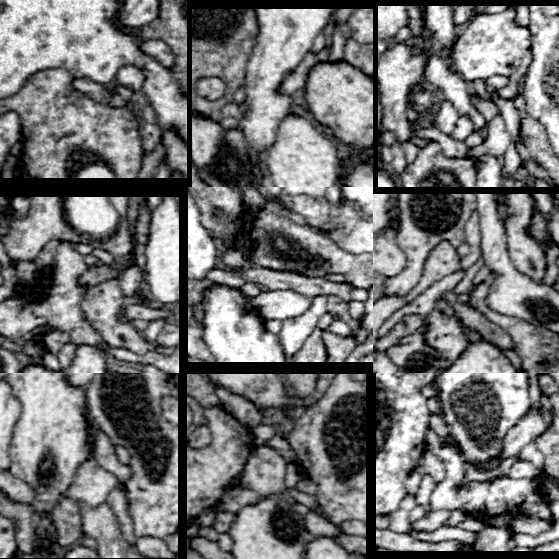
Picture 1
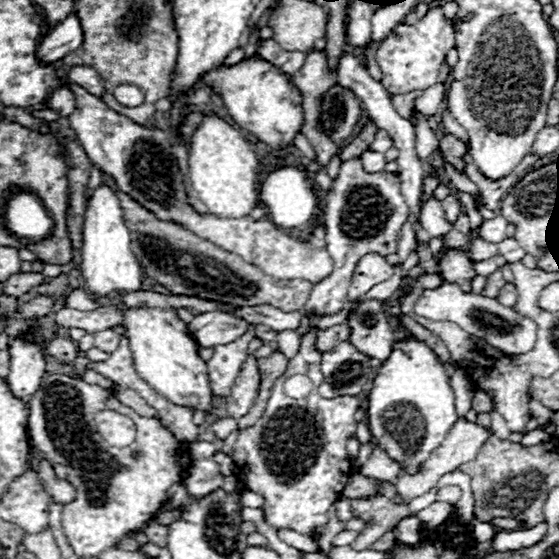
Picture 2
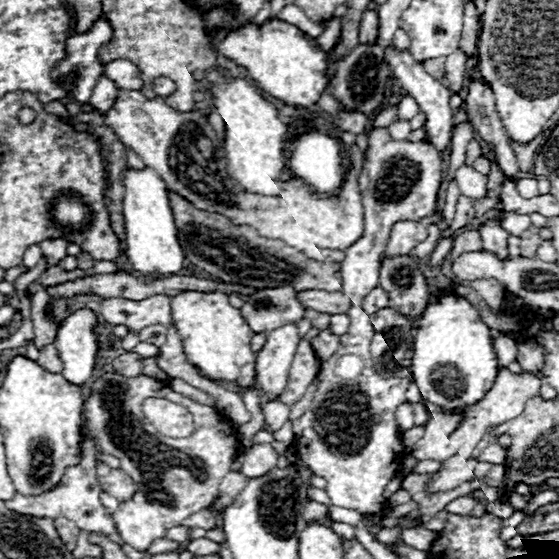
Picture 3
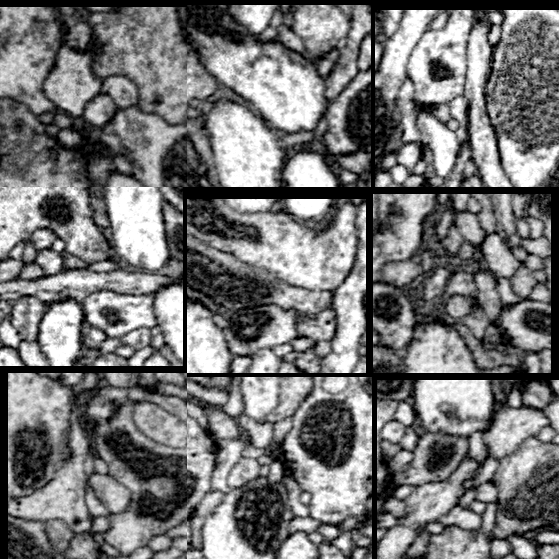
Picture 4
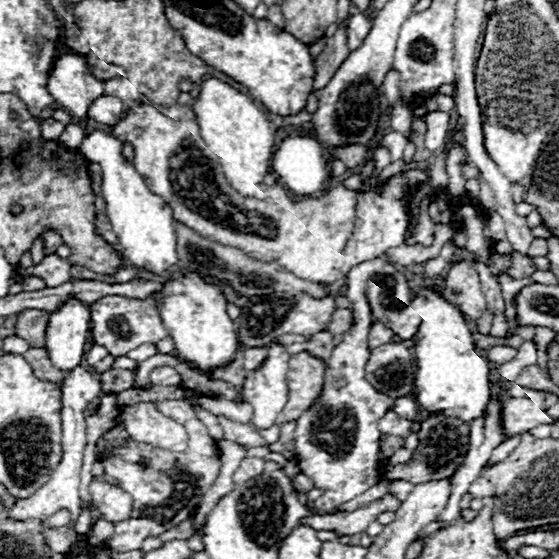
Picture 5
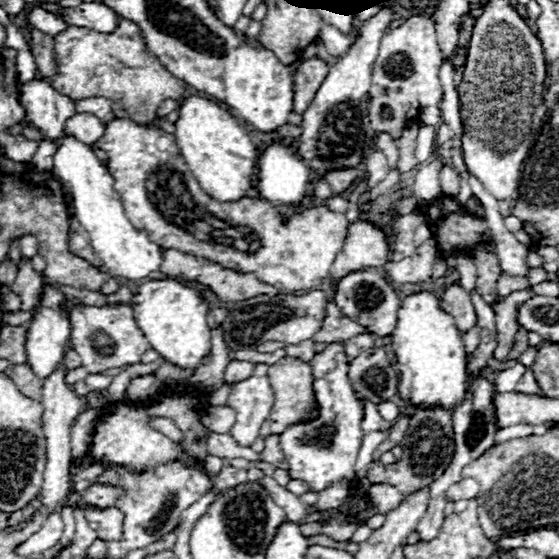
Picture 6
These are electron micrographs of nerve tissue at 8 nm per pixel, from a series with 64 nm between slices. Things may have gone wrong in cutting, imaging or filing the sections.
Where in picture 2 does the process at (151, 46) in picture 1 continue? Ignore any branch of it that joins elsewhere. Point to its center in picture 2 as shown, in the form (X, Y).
(92, 83)

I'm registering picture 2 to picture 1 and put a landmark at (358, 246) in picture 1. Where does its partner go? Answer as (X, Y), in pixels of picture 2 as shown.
(286, 273)

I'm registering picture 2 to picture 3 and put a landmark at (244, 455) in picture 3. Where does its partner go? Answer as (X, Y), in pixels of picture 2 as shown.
(189, 468)

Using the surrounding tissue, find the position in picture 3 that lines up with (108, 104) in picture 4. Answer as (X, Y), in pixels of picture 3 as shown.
(115, 91)

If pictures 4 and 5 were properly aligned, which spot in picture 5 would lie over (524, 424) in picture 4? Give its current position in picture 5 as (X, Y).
(524, 419)

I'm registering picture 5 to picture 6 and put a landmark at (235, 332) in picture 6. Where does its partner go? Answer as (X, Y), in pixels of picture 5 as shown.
(256, 322)

